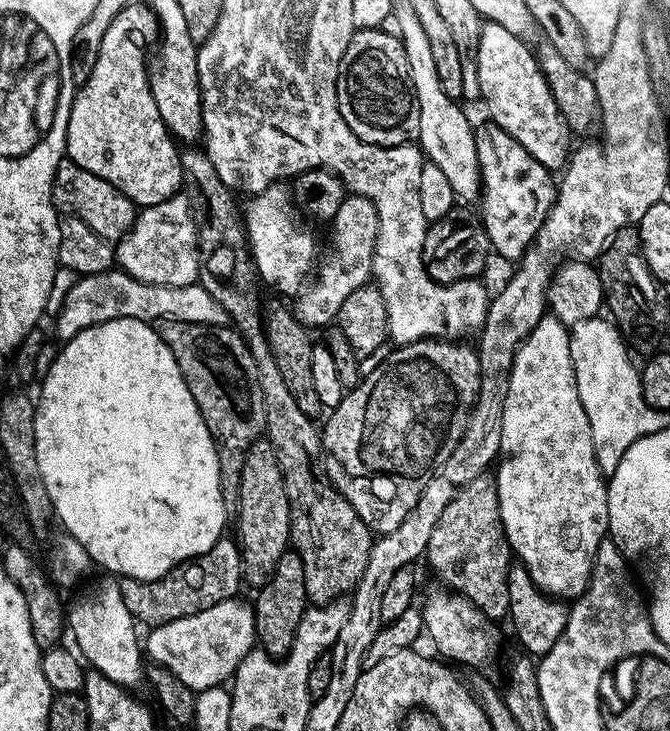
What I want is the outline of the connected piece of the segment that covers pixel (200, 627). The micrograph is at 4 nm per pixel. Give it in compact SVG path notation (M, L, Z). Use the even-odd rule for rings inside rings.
M240 598L223 600L198 614L190 614L186 618L174 618L174 622L155 625L152 632L146 636L146 656L151 663L161 664L170 674L174 674L190 686L192 692L201 692L211 688L219 688L225 682L231 681L236 674L237 666L246 658L246 654L253 651L257 643L256 614L251 603L243 604Z

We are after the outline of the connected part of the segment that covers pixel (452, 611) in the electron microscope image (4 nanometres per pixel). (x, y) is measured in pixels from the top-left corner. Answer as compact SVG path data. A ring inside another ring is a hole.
M443 586L428 588L424 592L424 632L432 639L432 644L441 652L439 655L453 665L465 664L468 668L480 668L496 656L500 648L500 632L497 621L488 619L474 602L470 602L458 592Z

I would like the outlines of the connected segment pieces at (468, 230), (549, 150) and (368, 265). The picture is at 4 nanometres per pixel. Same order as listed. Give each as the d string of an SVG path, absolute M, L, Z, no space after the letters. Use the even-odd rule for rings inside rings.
M455 206L440 220L428 225L424 243L424 265L428 277L439 284L453 284L459 280L474 280L488 264L488 255L493 255L492 243L484 229L483 219L471 212L471 207Z
M485 22L476 47L476 65L480 96L492 115L489 116L491 123L506 130L506 134L533 158L538 158L542 166L549 170L563 169L570 159L568 143L574 136L554 102L554 94L550 94L537 53L505 27Z
M345 195L342 210L338 210L338 214L331 220L330 228L332 228L332 253L325 260L323 257L319 261L314 283L305 287L294 300L296 317L305 326L331 325L340 315L342 302L346 302L346 298L350 298L350 294L354 294L358 286L369 283L372 275L374 246L378 238L378 218L371 202L361 196Z

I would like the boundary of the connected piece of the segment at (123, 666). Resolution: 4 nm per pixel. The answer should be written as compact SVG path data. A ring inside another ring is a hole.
M101 575L101 580L96 580L80 597L77 598L66 612L66 628L76 639L75 647L79 655L83 657L95 671L99 672L105 681L112 684L121 684L124 690L136 690L139 684L146 676L146 660L142 655L142 640L136 637L136 628L138 621L132 617L130 610L126 610L126 602L122 602L122 590L120 589L120 580L113 578L111 575Z

